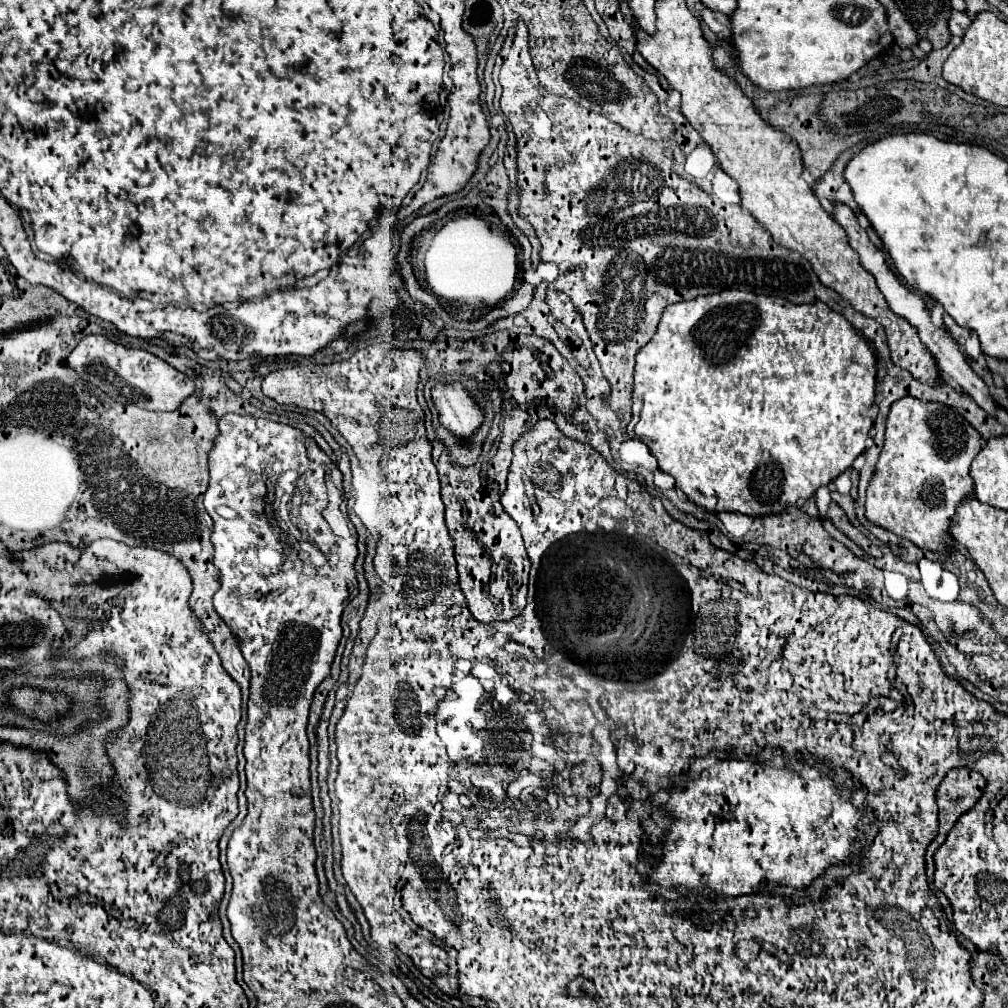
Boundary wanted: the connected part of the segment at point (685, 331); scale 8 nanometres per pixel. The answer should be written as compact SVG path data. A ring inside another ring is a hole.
M722 290L716 294L708 294L708 296L698 296L694 300L688 302L678 302L672 304L664 310L662 320L658 324L658 330L654 334L654 338L638 352L636 356L636 374L634 374L634 406L640 408L636 424L632 426L632 432L636 438L646 440L650 452L658 458L658 466L662 472L670 474L676 480L676 488L680 488L696 506L706 508L708 512L740 512L740 514L748 514L748 516L766 516L766 514L780 514L784 510L788 510L790 506L796 506L798 502L812 498L812 494L820 488L830 484L838 474L842 474L844 470L848 470L852 466L852 462L866 450L866 440L870 436L870 428L872 428L872 418L868 416L868 410L874 406L876 402L876 356L872 354L866 338L862 334L858 334L858 330L854 330L854 326L838 312L834 312L832 308L828 308L824 302L814 302L814 304L792 304L784 298L778 296L762 296L762 294L752 294L752 292L740 292L740 290Z

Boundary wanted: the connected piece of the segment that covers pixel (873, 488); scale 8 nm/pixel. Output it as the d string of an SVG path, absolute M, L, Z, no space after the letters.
M902 398L894 402L886 422L886 440L882 454L878 458L876 470L870 478L868 498L866 498L866 518L872 524L878 524L924 550L946 554L950 548L944 544L944 536L950 528L950 518L954 516L956 506L962 502L962 496L968 496L974 490L970 478L970 464L982 448L982 436L978 430L964 420L954 408L938 402L924 402L916 398Z

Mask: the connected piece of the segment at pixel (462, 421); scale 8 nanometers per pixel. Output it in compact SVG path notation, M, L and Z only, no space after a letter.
M440 382L432 388L432 400L438 408L440 424L448 428L458 440L468 444L484 422L484 410L476 404L468 390L460 382Z

